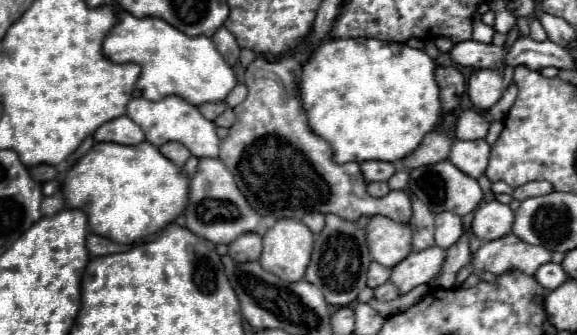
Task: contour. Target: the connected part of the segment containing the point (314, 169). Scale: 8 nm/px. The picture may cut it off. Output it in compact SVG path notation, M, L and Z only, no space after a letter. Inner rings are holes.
M283 56L281 60L253 60L245 70L245 86L249 88L247 98L233 108L235 124L229 128L229 134L221 142L219 158L235 176L235 182L251 208L261 216L273 216L275 220L293 218L301 220L305 214L321 212L335 214L343 220L359 220L361 216L387 216L395 222L407 224L413 216L411 196L405 190L393 190L383 198L373 198L367 194L365 178L359 170L359 164L335 164L331 160L329 144L311 132L307 124L307 116L301 108L299 100L299 78L301 78L301 62L295 56Z

